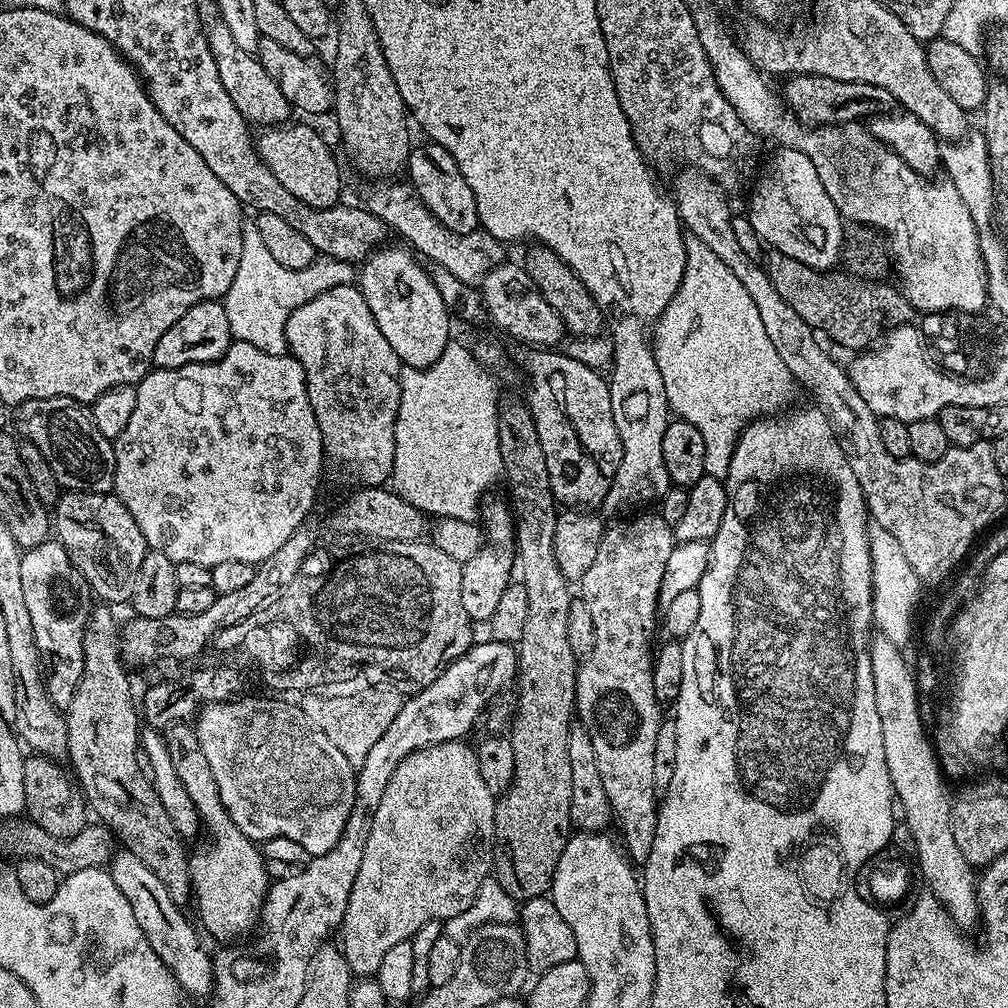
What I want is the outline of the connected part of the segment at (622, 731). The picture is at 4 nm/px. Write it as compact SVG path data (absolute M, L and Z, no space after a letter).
M652 510L616 523L620 522L613 528L612 525L605 527L598 555L594 557L594 566L590 566L590 570L586 570L578 582L579 599L590 606L590 618L594 618L594 650L579 661L576 670L575 715L590 734L594 758L598 758L598 778L602 778L602 790L606 790L615 823L620 823L619 839L622 847L633 865L643 866L650 858L658 826L658 794L654 790L654 741L658 738L662 706L654 698L652 635L656 628L658 632L658 594L662 586L662 570L666 570L666 562L670 559L674 543L674 528Z

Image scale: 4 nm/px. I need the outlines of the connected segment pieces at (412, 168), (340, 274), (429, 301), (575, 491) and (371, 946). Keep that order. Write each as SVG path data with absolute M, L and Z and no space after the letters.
M431 142L417 143L408 156L406 169L407 179L418 197L426 204L426 209L446 230L454 230L461 236L470 234L480 228L478 206L474 202L474 190L466 186L466 178L462 178L462 170L458 170L458 162L443 148L441 144Z
M245 219L242 226L242 258L238 258L238 271L228 293L222 297L226 310L226 322L230 322L233 340L250 342L266 354L285 355L288 352L286 342L286 322L298 306L318 298L334 286L352 284L354 280L353 265L338 258L317 255L316 260L302 270L290 270L281 266L270 250L262 242L256 229L255 219Z
M377 247L363 261L358 272L358 287L366 298L366 306L370 306L370 314L374 314L374 322L378 322L378 330L382 330L394 354L398 354L401 365L425 368L434 363L450 343L450 313L442 302L442 294L438 294L438 286L434 286L429 269L407 247L388 247Z
M532 346L524 350L520 360L518 356L518 364L523 379L524 376L528 379L526 403L538 430L538 442L542 442L542 454L546 454L546 470L550 473L550 486L557 505L572 510L588 510L603 505L614 482L614 474L618 474L618 466L622 462L622 442L618 438L618 426L614 426L608 380L600 377L597 369L570 358L564 350Z
M451 740L429 748L419 748L406 758L402 758L402 762L398 762L390 782L386 782L386 794L382 794L382 802L378 802L378 810L374 810L374 826L370 826L370 839L366 841L366 850L362 853L362 866L358 866L358 878L354 878L354 890L350 890L350 902L346 902L344 923L338 929L338 936L344 939L342 951L353 977L375 977L376 971L382 966L382 958L386 958L386 953L393 946L398 946L398 942L411 940L414 934L418 934L418 930L422 930L422 926L426 926L426 922L431 920L445 922L454 918L455 915L462 914L474 902L479 888L489 879L494 868L492 835L494 834L496 801L497 797L490 794L482 773L478 771L475 747L471 743L468 745L468 742L464 740Z

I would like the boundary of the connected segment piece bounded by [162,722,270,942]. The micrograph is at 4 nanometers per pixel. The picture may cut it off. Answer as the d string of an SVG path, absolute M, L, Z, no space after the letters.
M188 722L172 724L163 729L162 735L170 762L174 762L174 774L182 778L182 786L190 802L194 802L202 825L201 844L188 857L194 905L200 915L199 927L205 933L208 931L214 939L224 940L220 942L239 941L236 940L239 936L257 927L264 895L270 887L270 877L264 868L264 859L260 857L260 848L257 841L242 834L242 830L234 826L230 814L226 814L226 806L222 806L222 798L218 794L218 782L214 782L210 762L206 762L206 753L202 751L202 742L198 742L195 727Z

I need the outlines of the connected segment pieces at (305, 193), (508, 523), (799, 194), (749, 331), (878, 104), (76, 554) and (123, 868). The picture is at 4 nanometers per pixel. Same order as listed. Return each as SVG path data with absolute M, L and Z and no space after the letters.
M285 122L263 129L261 136L255 137L256 151L262 162L298 198L298 202L306 202L311 208L328 208L337 203L340 196L340 168L336 165L336 156L328 149L328 144L308 124L292 124Z
M490 500L482 508L482 531L486 542L480 545L478 555L462 566L462 606L464 615L472 622L487 622L491 618L494 606L498 606L498 598L502 598L502 590L506 590L514 576L514 516L505 501L503 504L500 500Z
M781 147L768 160L764 173L752 188L746 215L765 245L781 251L806 266L819 270L837 267L846 239L846 224L830 202L814 162L793 148Z
M685 235L684 245L686 260L680 288L656 321L650 343L658 362L658 374L662 374L662 386L666 386L669 409L702 434L702 442L706 442L706 473L724 480L736 449L736 439L744 431L744 425L779 413L779 408L792 396L794 381L790 370L786 370L786 362L778 358L778 350L774 350L766 335L758 306L754 306L750 294L746 294L746 286L738 282L730 266L726 266L702 238Z
M813 72L793 74L787 77L783 84L783 101L794 113L796 119L805 126L819 126L821 124L839 124L843 126L859 121L869 114L883 114L889 111L894 104L890 90L882 90L873 84L842 82L834 78L815 76Z
M61 491L60 500L54 505L54 536L89 589L97 597L100 595L101 601L112 606L127 605L131 601L136 579L142 570L142 558L146 558L150 549L142 530L138 530L138 522L134 522L130 510L126 510L119 496L106 492Z
M120 850L110 861L110 871L114 878L114 886L122 890L122 898L130 902L130 910L134 910L134 918L138 918L138 926L142 926L142 934L146 934L146 942L162 958L162 962L171 970L181 993L192 996L211 997L212 994L212 962L206 949L200 945L201 933L197 925L184 917L185 909L166 894L166 886L158 879L158 874L139 860L133 852Z

